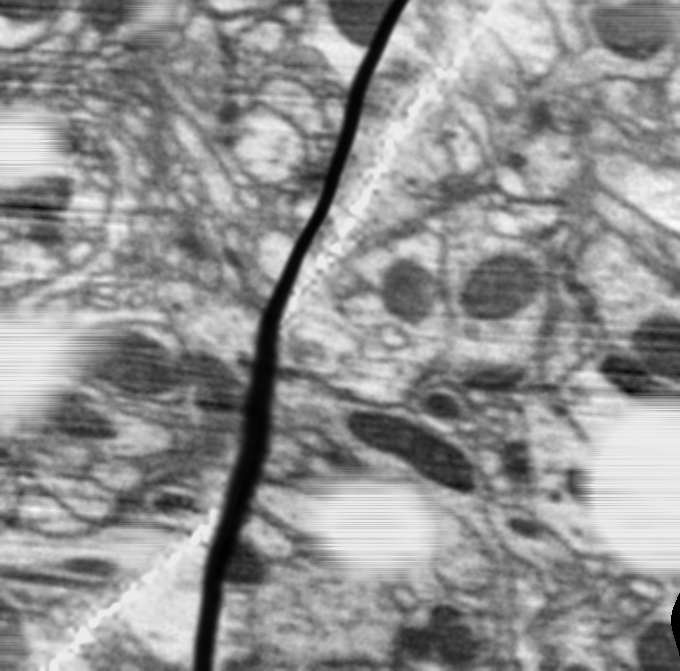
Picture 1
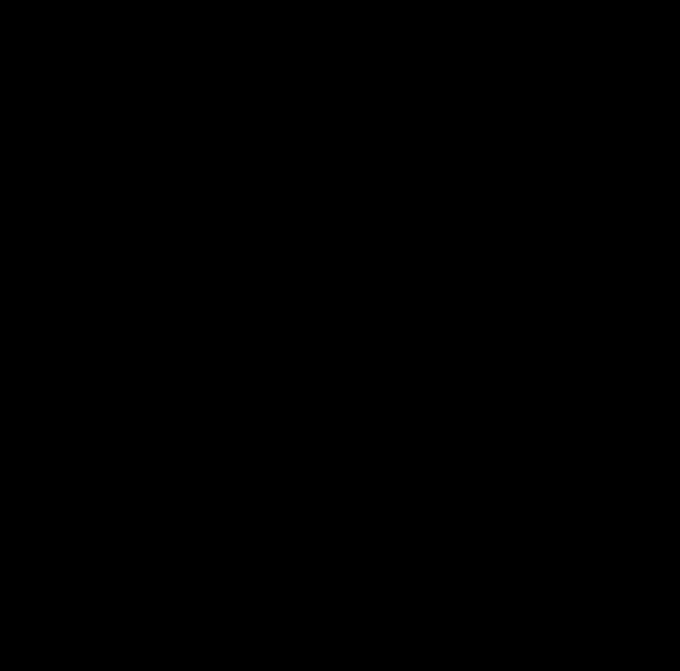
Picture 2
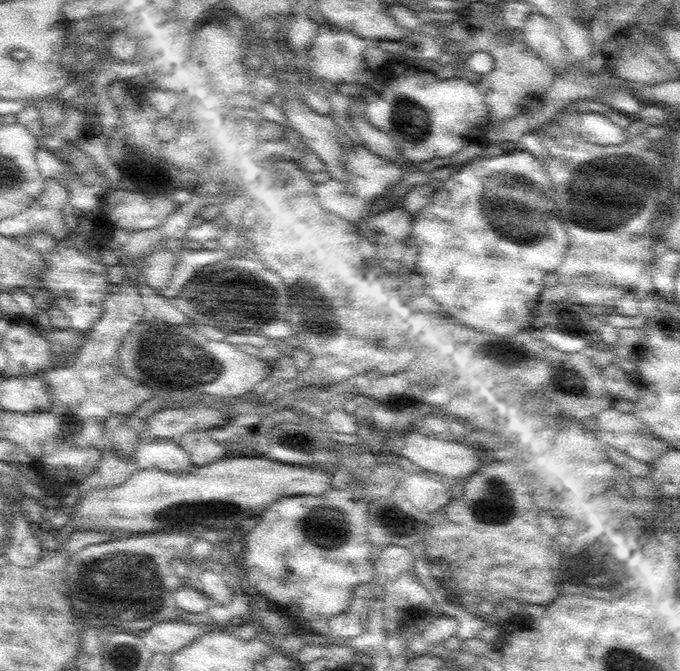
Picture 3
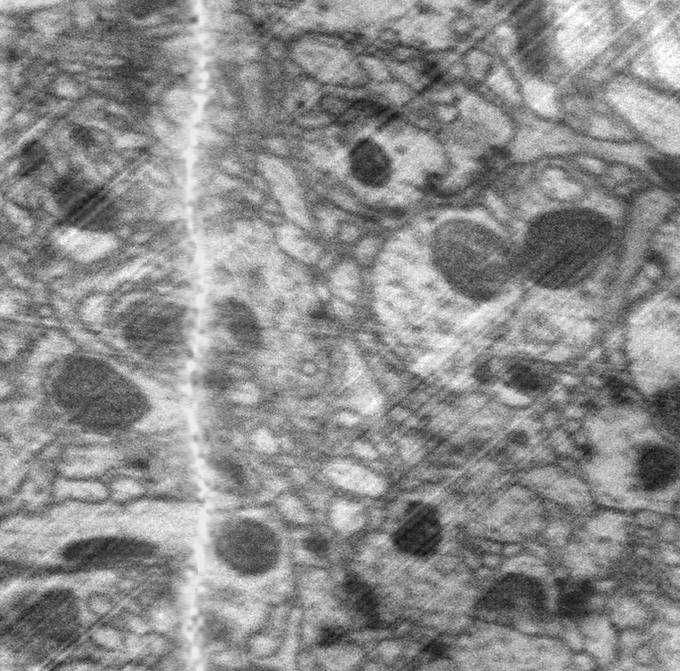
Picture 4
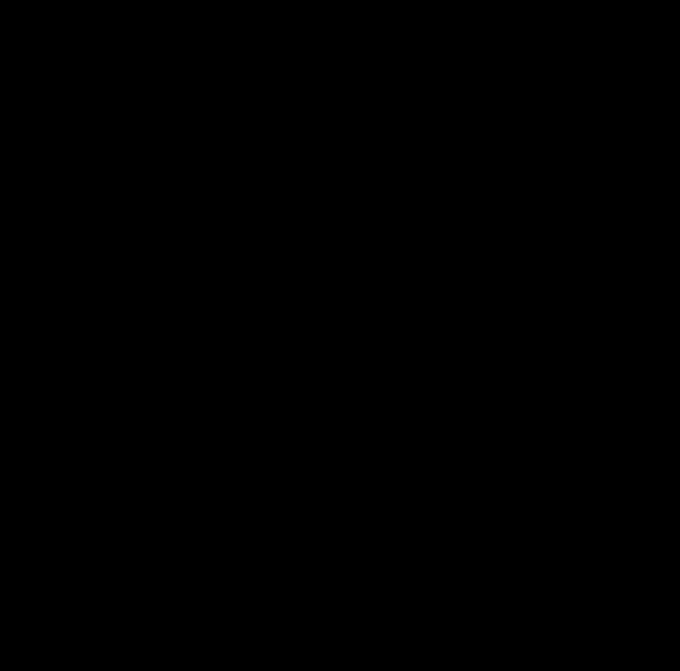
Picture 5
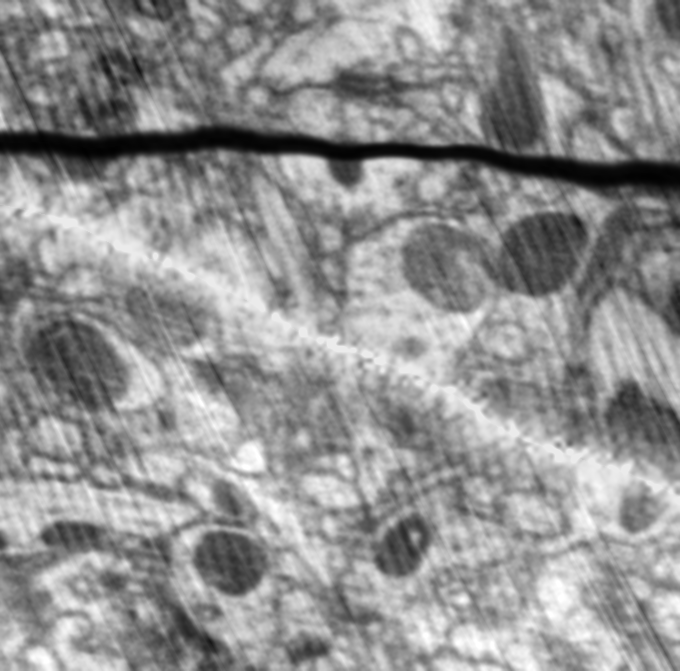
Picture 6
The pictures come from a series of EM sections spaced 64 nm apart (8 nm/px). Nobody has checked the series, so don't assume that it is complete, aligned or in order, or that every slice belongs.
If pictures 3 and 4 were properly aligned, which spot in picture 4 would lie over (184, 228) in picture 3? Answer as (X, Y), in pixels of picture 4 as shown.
(122, 264)

